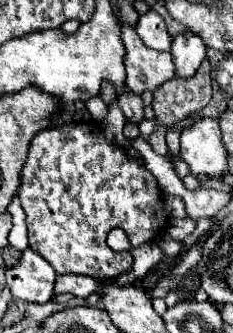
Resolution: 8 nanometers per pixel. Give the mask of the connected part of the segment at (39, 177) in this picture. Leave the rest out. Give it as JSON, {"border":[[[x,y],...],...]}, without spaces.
{"border":[[[68,122],[58,128],[40,130],[32,140],[16,196],[26,212],[30,248],[42,254],[56,274],[74,272],[92,278],[116,278],[124,272],[130,272],[134,260],[130,250],[112,250],[106,244],[108,232],[112,228],[122,228],[130,240],[130,246],[136,248],[158,238],[166,230],[168,222],[156,178],[146,170],[144,162],[130,160],[120,148],[106,142],[102,126],[96,122]]]}

